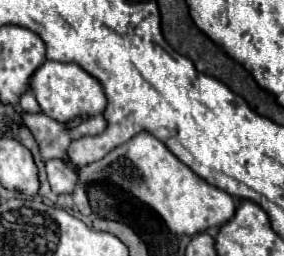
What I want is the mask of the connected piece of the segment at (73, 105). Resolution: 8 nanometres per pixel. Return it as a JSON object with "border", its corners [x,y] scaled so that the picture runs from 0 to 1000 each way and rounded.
{"border":[[[158,238],[116,293],[109,293],[109,355],[144,418],[144,441],[173,449],[201,473],[243,473],[271,449],[349,449],[370,410],[370,363],[363,340],[335,301],[299,285],[264,246],[201,246],[201,238]]]}

